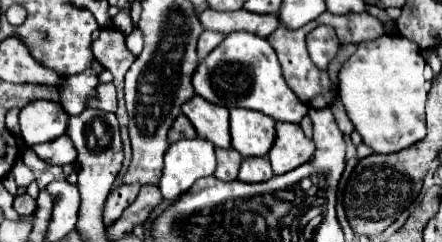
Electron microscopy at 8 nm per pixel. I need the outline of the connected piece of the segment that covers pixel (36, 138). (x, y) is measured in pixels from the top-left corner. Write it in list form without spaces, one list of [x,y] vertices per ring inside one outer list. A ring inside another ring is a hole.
[[[38,100],[20,110],[20,136],[28,146],[50,142],[66,132],[68,116],[60,102]]]

